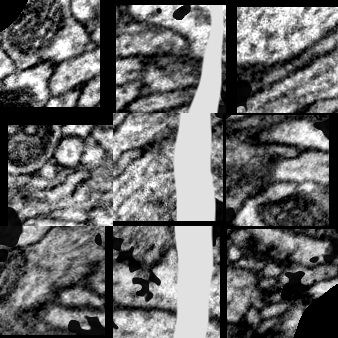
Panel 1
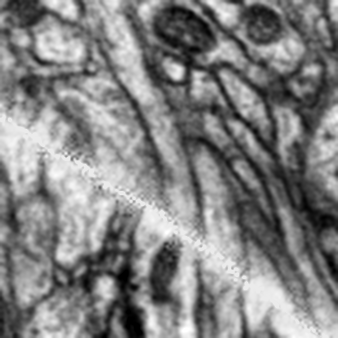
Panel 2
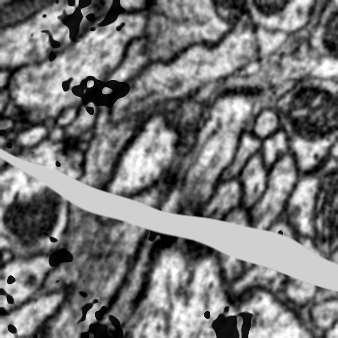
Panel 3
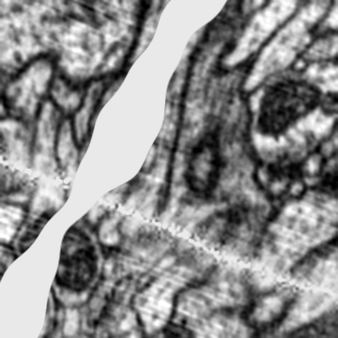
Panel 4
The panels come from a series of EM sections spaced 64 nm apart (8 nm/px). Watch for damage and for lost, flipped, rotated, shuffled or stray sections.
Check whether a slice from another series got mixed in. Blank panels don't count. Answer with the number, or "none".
none

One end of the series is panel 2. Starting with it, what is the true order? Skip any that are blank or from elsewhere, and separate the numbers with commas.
2, 1, 4, 3

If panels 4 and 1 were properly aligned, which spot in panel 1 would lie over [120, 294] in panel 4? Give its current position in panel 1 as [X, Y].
[30, 205]

